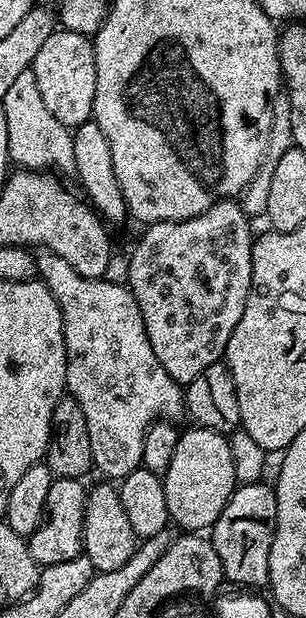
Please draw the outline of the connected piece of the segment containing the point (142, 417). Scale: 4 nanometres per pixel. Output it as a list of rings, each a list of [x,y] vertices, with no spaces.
[[[49,249],[40,250],[36,258],[37,277],[51,291],[63,315],[63,335],[67,351],[65,387],[68,396],[74,397],[79,407],[83,407],[83,415],[87,418],[93,469],[101,472],[105,479],[126,477],[141,464],[143,439],[150,427],[158,423],[176,422],[176,417],[185,413],[185,390],[175,379],[171,379],[171,375],[167,375],[167,371],[163,371],[163,363],[155,359],[139,303],[131,290],[99,277],[79,275],[79,271],[75,271],[75,267],[67,263],[67,259],[59,259],[59,255]]]

